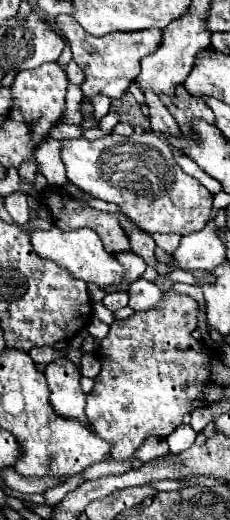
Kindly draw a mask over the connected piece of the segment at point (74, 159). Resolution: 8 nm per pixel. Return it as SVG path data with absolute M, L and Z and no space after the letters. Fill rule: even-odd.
M154 132L118 136L108 134L100 140L62 140L62 162L70 182L92 198L116 204L122 212L148 234L192 234L206 226L212 212L212 194L174 160L172 146Z

